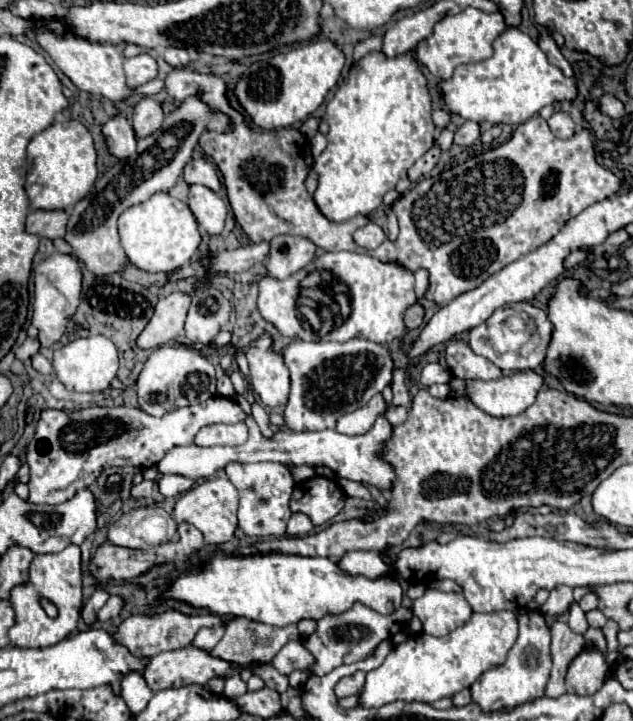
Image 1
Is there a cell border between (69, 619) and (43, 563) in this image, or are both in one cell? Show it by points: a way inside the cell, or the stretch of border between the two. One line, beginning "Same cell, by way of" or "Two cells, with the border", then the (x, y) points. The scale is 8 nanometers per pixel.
Same cell, by way of (65, 618), (69, 594)

